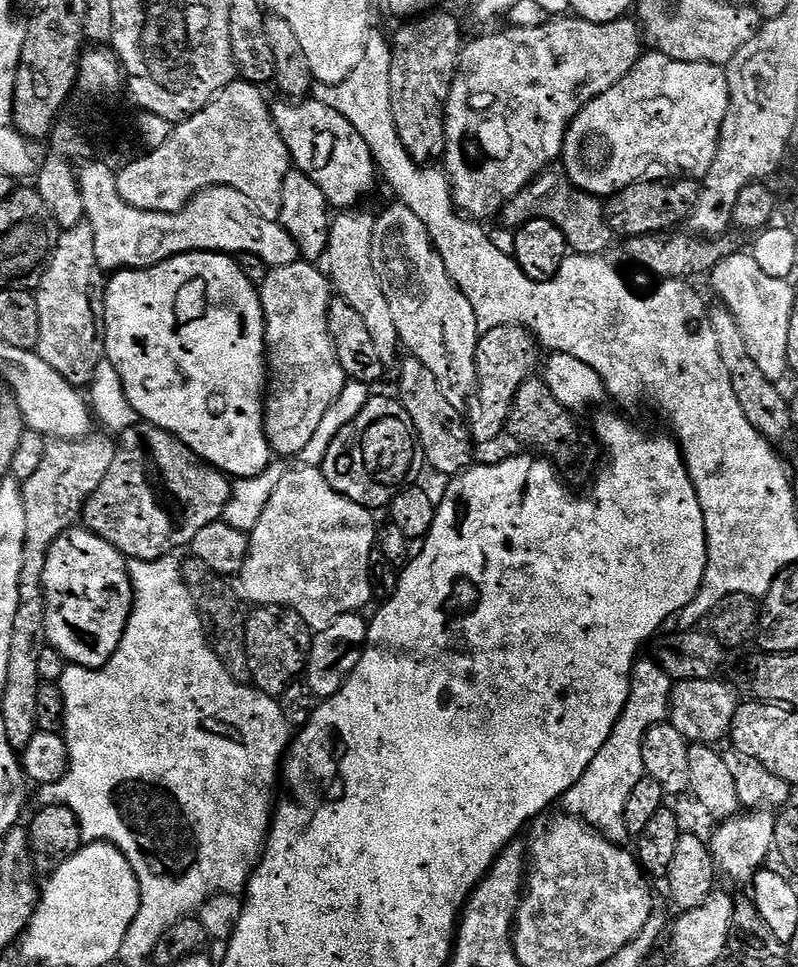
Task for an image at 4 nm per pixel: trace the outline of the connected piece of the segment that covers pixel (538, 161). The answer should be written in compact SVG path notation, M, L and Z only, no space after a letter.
M552 18L548 24L536 26L533 29L506 27L505 32L496 32L493 36L480 36L477 40L469 39L460 54L460 66L456 74L456 81L452 84L448 109L444 112L444 137L446 150L442 167L448 174L448 181L452 187L452 201L463 215L477 221L485 222L491 216L499 217L510 201L519 194L527 184L531 184L541 172L551 169L552 164L561 159L564 150L564 136L568 133L568 126L585 106L594 98L606 94L610 86L622 82L626 74L634 67L642 55L642 29L635 19L621 18L608 21L605 24L595 24L579 18L572 20L558 20Z

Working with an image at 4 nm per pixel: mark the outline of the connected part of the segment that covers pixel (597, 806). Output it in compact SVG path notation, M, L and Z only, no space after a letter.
M637 659L636 664L632 668L632 681L630 682L628 701L618 718L618 722L614 726L614 730L610 730L610 738L606 738L602 750L598 750L598 754L594 754L594 762L590 762L590 766L586 766L586 774L582 774L582 778L578 778L578 782L574 782L574 786L562 798L562 805L564 804L563 811L567 815L583 818L597 832L604 833L605 838L618 845L623 845L629 839L628 831L626 830L626 801L629 800L634 786L638 786L638 782L646 774L644 763L642 762L642 742L644 741L644 735L655 724L662 724L668 720L670 694L672 693L674 683L662 671L655 659L644 659Z

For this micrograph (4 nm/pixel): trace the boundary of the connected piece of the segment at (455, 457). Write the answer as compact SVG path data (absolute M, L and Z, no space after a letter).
M410 354L399 361L400 368L400 404L410 414L410 422L414 422L414 430L420 439L420 451L423 459L436 472L447 478L455 478L473 467L472 447L474 441L466 420L463 420L461 409L450 406L450 402L442 394L434 374L418 358Z

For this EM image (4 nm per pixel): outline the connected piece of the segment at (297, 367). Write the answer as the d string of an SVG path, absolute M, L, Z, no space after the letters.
M297 262L290 266L282 266L281 268L273 268L268 273L266 282L259 285L260 305L264 311L264 346L266 349L266 399L264 402L264 433L268 439L268 445L272 448L273 453L277 457L292 456L299 457L302 450L306 450L306 446L310 443L310 438L314 438L314 433L318 431L318 426L322 423L322 418L326 418L326 410L330 410L330 406L334 406L334 402L338 402L338 394L342 394L346 383L346 377L342 366L338 362L338 354L336 347L332 341L330 334L330 322L328 321L328 307L334 299L334 289L325 273L320 272L315 263Z

